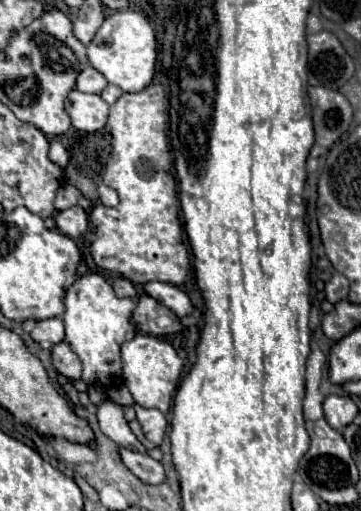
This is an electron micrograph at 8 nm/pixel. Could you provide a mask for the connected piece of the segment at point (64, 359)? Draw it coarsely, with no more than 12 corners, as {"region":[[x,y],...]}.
{"region":[[66,341],[52,347],[52,365],[78,381],[82,365]]}

